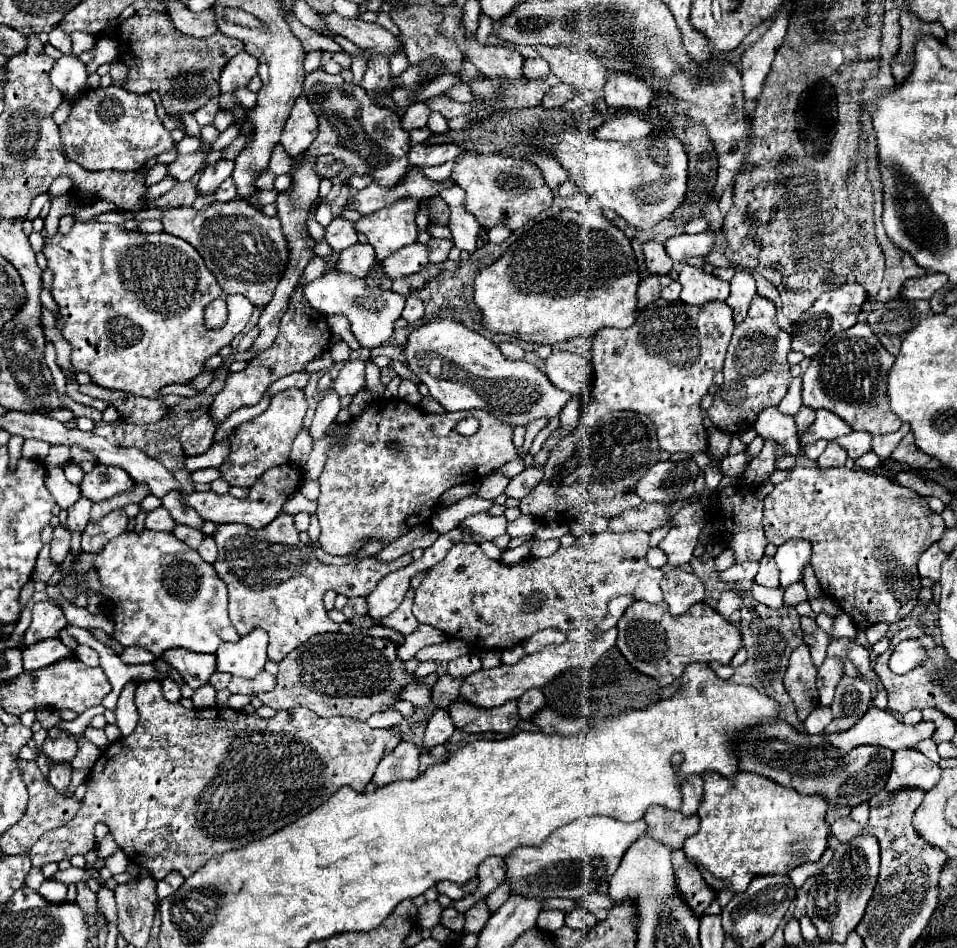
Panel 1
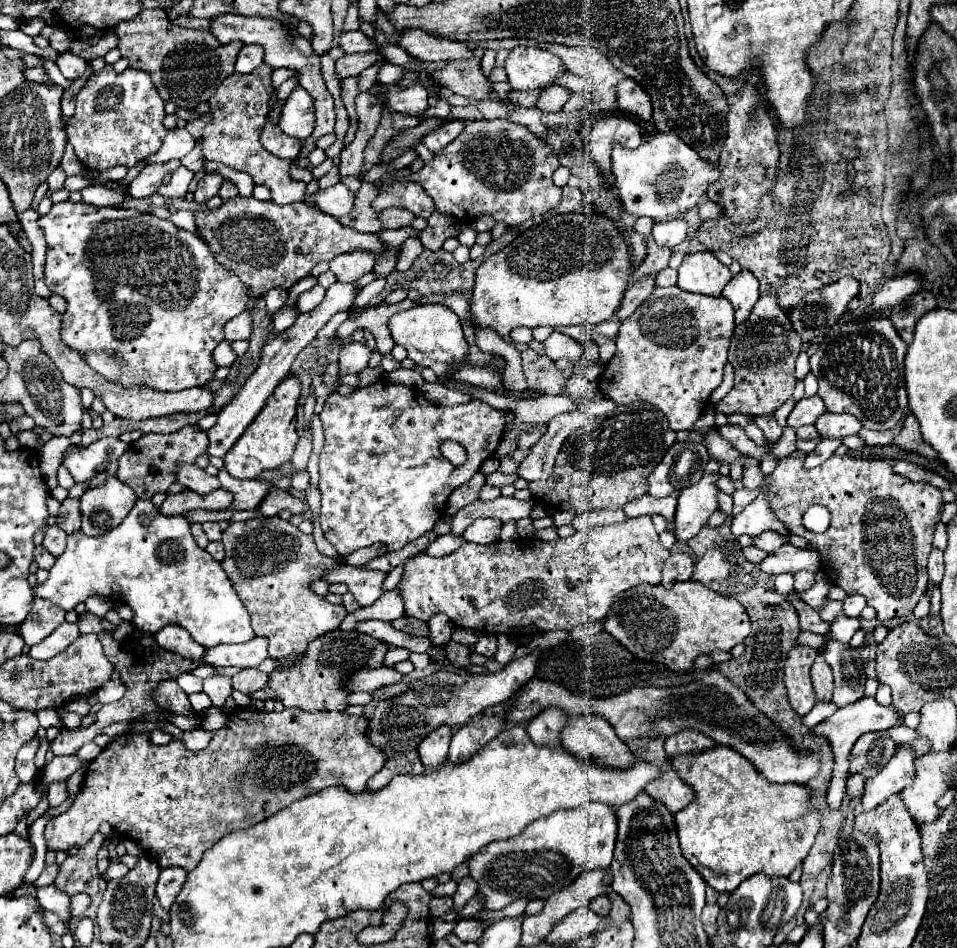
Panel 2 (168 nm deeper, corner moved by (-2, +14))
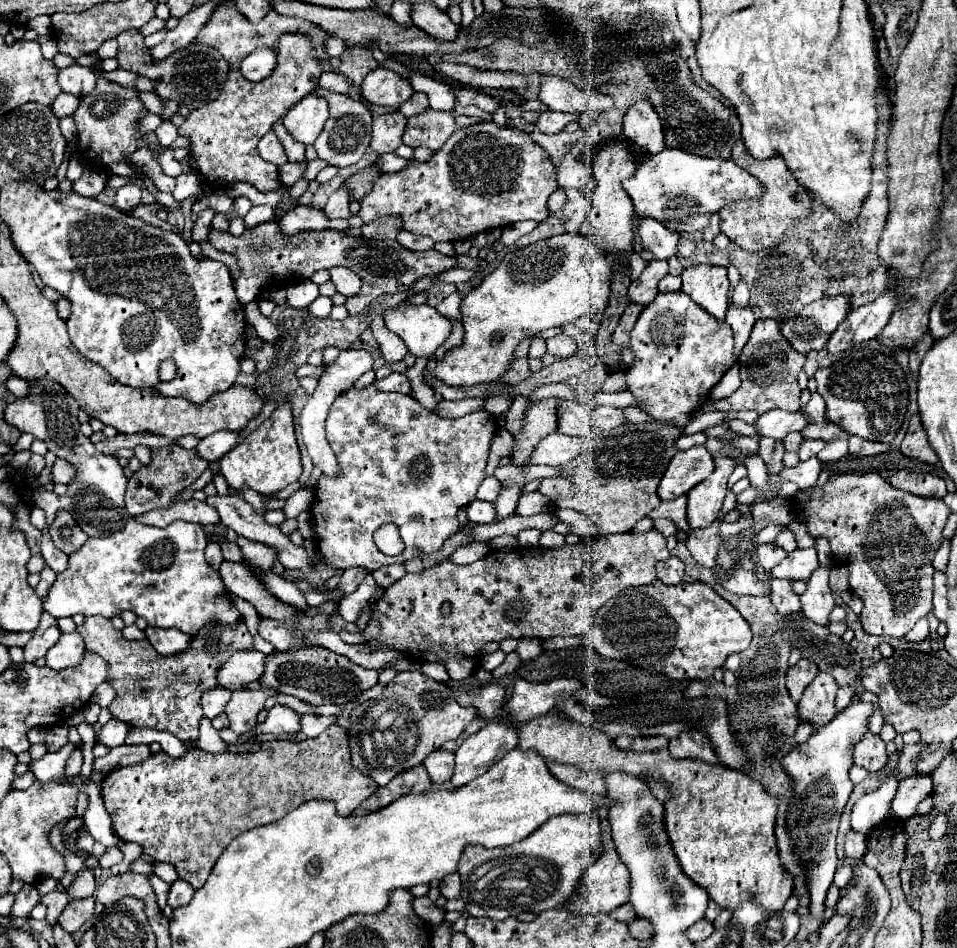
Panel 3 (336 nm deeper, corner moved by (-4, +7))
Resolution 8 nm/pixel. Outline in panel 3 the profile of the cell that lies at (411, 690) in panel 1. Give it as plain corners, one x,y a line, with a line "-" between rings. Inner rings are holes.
292,648
292,652
272,652
268,656
262,684
282,694
296,696
312,706
348,704
378,684
378,670
366,670
350,662
346,656
338,656
326,648

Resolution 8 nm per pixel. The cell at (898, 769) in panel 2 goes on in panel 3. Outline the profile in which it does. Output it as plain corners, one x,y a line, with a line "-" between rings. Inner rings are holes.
894,776
886,778
874,792
862,796
852,810
852,828
860,834
870,834
876,824
884,822
888,808
892,806
892,800
898,790
898,780

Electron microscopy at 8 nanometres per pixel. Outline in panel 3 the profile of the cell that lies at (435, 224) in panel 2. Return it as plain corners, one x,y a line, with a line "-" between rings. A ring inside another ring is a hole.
400,232
398,242
408,248
408,250
432,250
434,248
434,240
430,236
418,236
414,232

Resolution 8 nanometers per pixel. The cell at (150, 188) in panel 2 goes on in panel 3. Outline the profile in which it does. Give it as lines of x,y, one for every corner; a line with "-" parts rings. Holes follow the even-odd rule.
128,184
118,190
114,206
124,212
130,212
136,204
140,204
140,198
142,198
142,188
138,184

